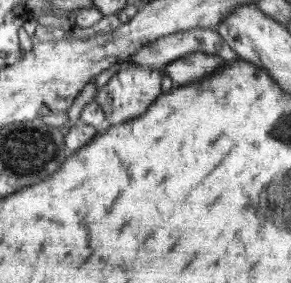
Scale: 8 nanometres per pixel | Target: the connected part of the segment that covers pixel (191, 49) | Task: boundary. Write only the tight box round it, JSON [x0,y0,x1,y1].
[129,27,241,69]

